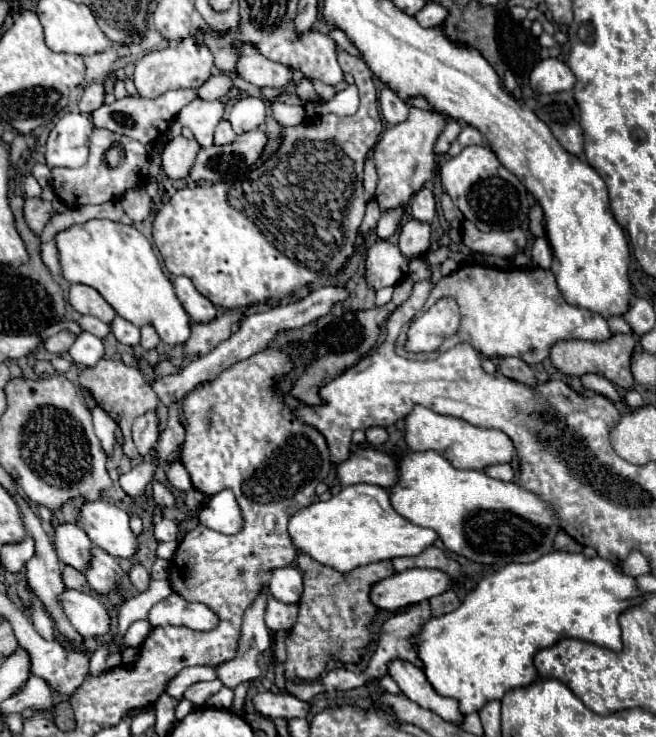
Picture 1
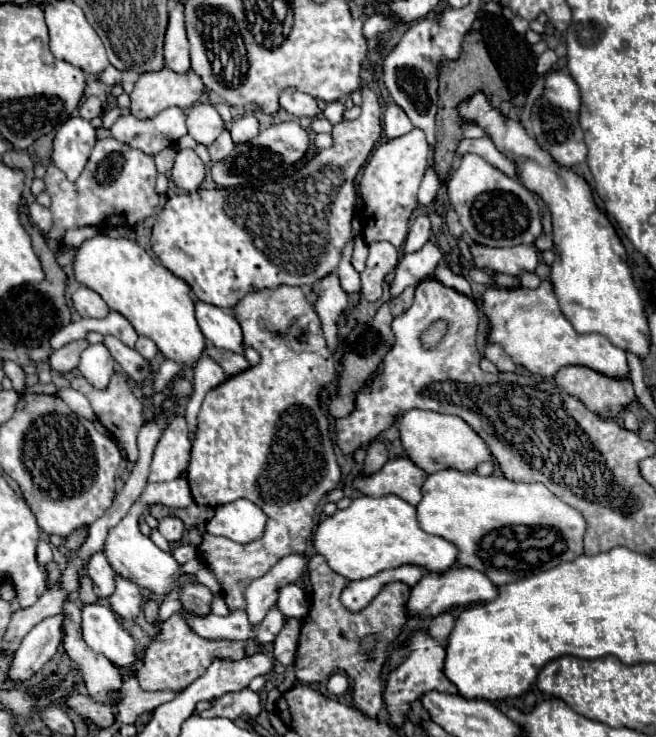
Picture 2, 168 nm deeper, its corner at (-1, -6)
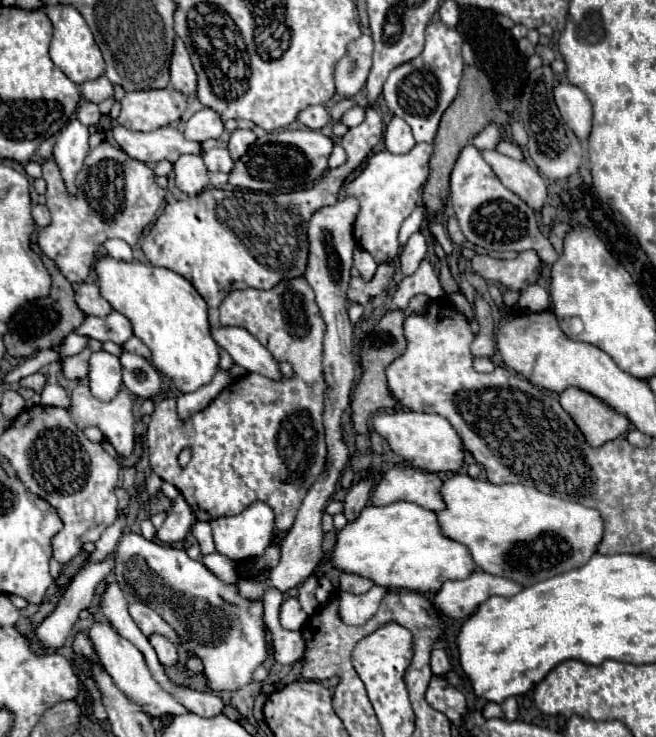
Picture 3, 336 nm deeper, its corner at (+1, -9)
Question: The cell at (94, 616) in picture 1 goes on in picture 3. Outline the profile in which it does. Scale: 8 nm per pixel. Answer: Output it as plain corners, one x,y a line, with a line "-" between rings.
94,622
88,628
88,638
92,640
94,650
96,650
98,658
100,658
100,662
102,662
104,670
112,676
114,684
126,696
130,696
134,702
138,702
146,714
150,714
150,716
162,716
162,714
168,714
168,712
172,712
172,714
186,714
188,712
166,690
162,690
160,684
152,678
142,652
132,642
128,642
126,638
122,638
108,622

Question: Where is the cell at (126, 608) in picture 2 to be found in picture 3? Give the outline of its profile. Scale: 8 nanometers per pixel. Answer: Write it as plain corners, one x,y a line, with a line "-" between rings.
130,602
128,604
128,610
130,610
130,616
132,616
132,620
136,622
136,626
146,634
146,636
150,636
152,632
160,632
160,634
164,634
170,642
178,642
178,636
176,636
176,632
162,620
162,616
156,612
156,610
152,610
148,604
142,604
142,602

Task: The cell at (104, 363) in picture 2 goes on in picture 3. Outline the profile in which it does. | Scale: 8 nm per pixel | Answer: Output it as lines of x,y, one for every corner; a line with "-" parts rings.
104,350
92,352
90,356
90,390
92,394
106,402
112,400
118,394
118,388
122,388
122,372
120,372
120,360
114,354
108,354

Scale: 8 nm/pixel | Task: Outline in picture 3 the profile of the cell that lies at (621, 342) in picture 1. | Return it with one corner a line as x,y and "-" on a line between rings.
566,388
560,394
560,404
574,418
586,440
594,446
602,446
606,440
622,436
630,428
630,420
624,414
580,388

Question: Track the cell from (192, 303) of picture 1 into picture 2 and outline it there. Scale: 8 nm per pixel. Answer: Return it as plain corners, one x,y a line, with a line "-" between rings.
196,301
196,319
202,335
214,347
244,355
246,345
244,345
242,329
240,329
240,323
232,317
232,313
226,313
216,305

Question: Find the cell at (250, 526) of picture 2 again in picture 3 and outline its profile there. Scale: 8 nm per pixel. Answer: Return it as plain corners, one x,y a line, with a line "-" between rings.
254,502
236,516
222,516
222,518
216,518
216,520
210,520
210,526
212,526
216,552
240,562
240,560
260,556
266,550
266,546
272,542
272,536
274,536
274,512
272,512
272,508
268,504

